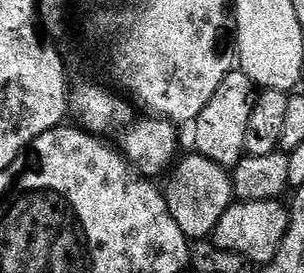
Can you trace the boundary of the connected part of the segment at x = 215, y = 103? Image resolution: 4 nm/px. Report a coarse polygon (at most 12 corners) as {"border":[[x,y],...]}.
{"border":[[232,71],[193,123],[194,152],[228,171],[246,154],[257,87]]}

